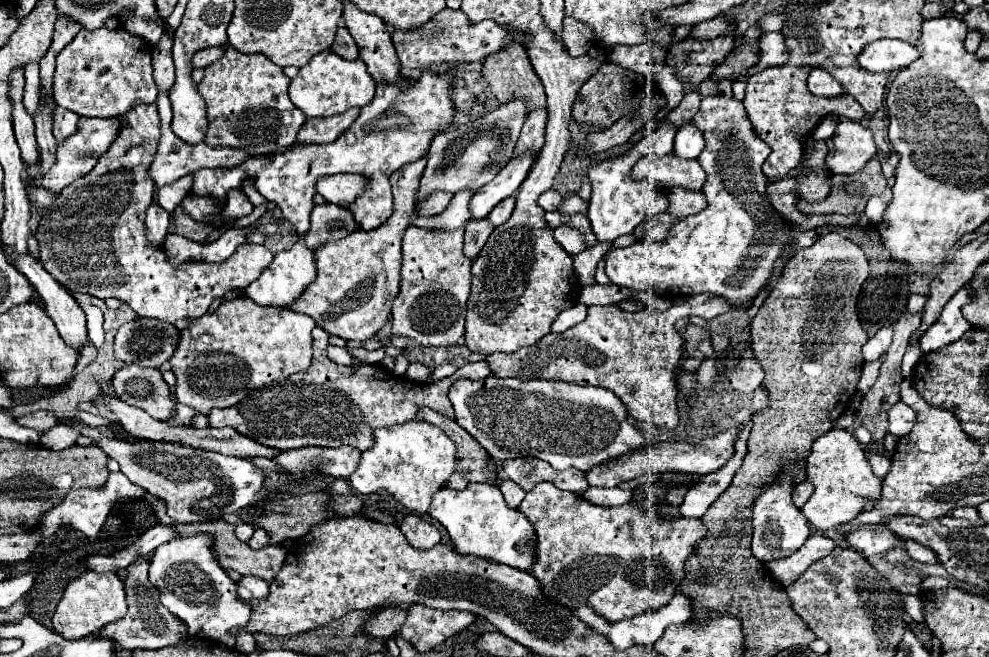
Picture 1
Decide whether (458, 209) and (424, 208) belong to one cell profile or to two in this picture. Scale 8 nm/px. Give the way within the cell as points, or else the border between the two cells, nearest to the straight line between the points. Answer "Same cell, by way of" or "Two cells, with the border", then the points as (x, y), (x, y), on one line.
Two cells, with the border (414, 214), (418, 216), (436, 216), (442, 214), (442, 211), (445, 211), (446, 207), (449, 206), (453, 194)

